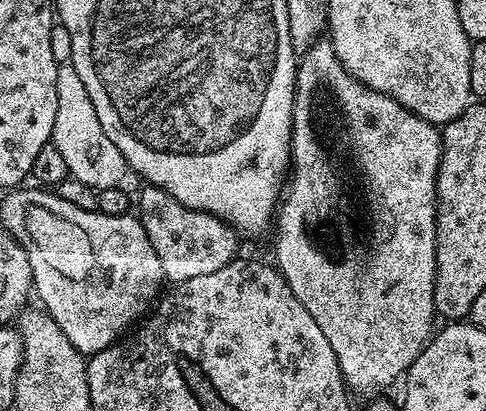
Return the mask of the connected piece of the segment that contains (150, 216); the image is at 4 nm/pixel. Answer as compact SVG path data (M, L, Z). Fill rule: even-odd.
M145 186L139 195L139 221L146 229L146 237L150 237L150 245L154 245L154 253L158 253L158 261L162 261L162 273L169 284L175 285L190 281L190 277L215 273L222 269L222 265L237 258L238 232L235 227L222 222L218 216L182 205L161 187Z

